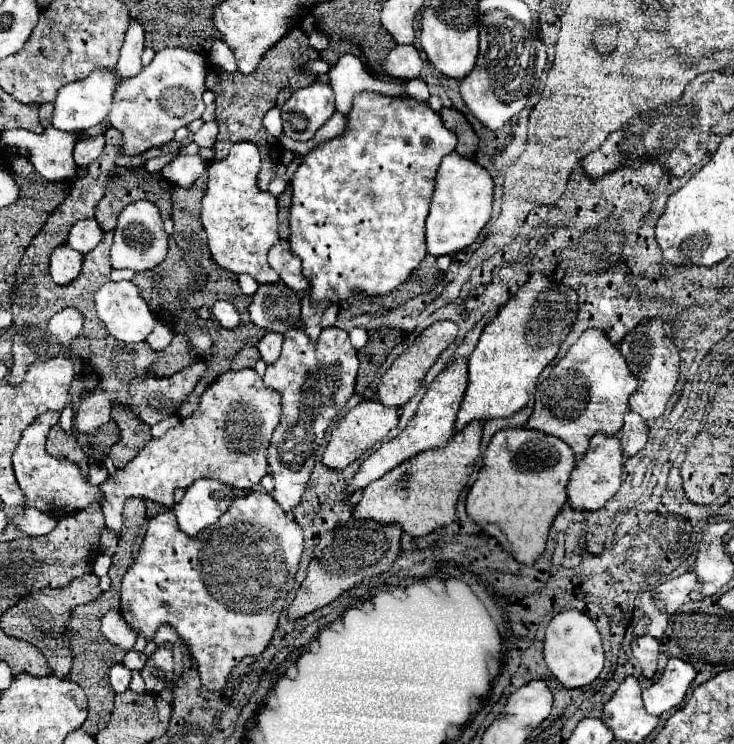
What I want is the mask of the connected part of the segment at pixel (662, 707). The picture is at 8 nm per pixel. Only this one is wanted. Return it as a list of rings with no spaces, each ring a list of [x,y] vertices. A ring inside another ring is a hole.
[[[671,658],[671,660],[667,662],[665,670],[663,670],[663,676],[661,676],[651,688],[645,688],[645,690],[643,690],[645,710],[647,710],[649,714],[659,716],[659,714],[663,714],[663,712],[667,712],[667,710],[679,706],[679,704],[683,702],[683,698],[685,698],[685,694],[687,694],[687,688],[689,688],[689,684],[693,682],[693,678],[695,678],[695,668],[693,668],[691,664],[687,664],[687,662],[683,662],[683,660],[677,660],[677,658]]]

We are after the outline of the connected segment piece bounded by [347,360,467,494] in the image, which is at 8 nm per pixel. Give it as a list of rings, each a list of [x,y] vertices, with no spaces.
[[[459,360],[459,362],[453,362],[449,364],[435,380],[433,384],[429,386],[429,390],[425,392],[425,396],[421,398],[419,402],[419,408],[413,416],[413,420],[405,426],[405,430],[385,442],[381,448],[377,448],[369,458],[363,460],[361,468],[357,470],[357,474],[353,476],[353,480],[347,484],[347,494],[355,494],[359,490],[363,490],[365,486],[369,486],[371,482],[375,482],[377,478],[381,478],[385,472],[393,470],[395,466],[399,466],[401,462],[417,456],[419,452],[425,452],[425,450],[433,450],[433,448],[443,448],[449,438],[453,436],[453,422],[455,422],[455,416],[459,412],[459,404],[463,400],[463,394],[465,394],[465,386],[467,386],[467,360]]]

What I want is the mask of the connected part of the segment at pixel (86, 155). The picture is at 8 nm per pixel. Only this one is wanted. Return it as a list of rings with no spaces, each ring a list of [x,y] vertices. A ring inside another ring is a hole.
[[[103,135],[88,136],[84,140],[79,140],[75,144],[75,152],[73,152],[75,164],[77,166],[89,166],[93,160],[97,160],[101,156],[103,148],[105,148]]]

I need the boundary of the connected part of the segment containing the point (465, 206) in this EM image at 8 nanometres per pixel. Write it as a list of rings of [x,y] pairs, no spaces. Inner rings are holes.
[[[455,152],[447,154],[435,176],[435,192],[431,198],[431,210],[425,222],[427,228],[427,252],[433,256],[455,254],[473,244],[491,218],[493,204],[493,180],[489,172],[471,158],[463,158]]]

